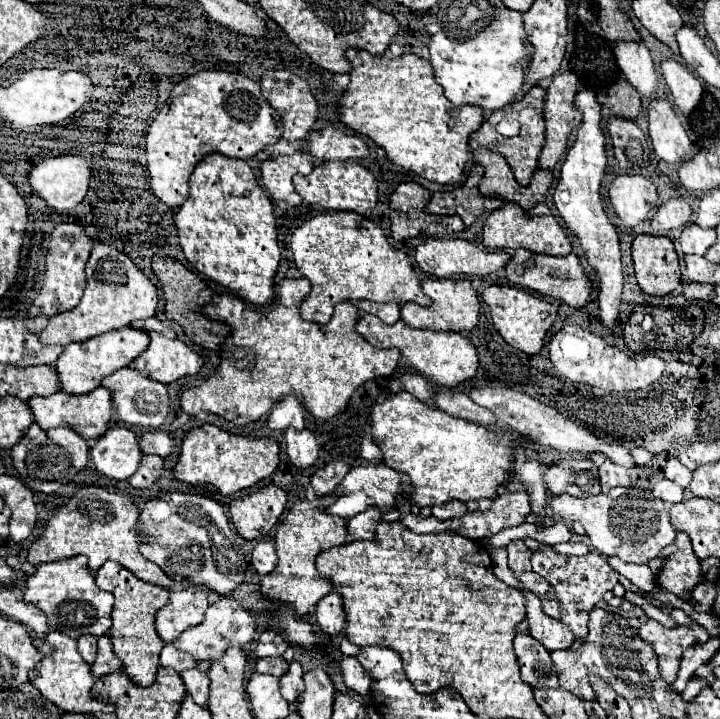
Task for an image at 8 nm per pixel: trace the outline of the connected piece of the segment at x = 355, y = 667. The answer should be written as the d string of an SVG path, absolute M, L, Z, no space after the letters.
M344 657L340 661L340 671L346 683L346 689L360 695L366 703L372 701L370 697L370 675L366 675L364 667L358 663L356 657Z

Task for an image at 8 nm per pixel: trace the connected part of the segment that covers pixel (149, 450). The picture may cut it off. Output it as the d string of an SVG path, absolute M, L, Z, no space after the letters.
M148 431L140 437L140 449L144 455L160 455L166 457L174 449L174 439L164 431Z

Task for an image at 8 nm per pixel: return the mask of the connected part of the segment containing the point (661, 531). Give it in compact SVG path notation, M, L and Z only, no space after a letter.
M614 487L610 493L600 493L594 497L550 497L550 511L560 515L564 521L580 523L594 549L602 555L616 555L626 563L648 563L658 557L658 553L674 543L676 531L668 519L666 503L656 499L650 491Z

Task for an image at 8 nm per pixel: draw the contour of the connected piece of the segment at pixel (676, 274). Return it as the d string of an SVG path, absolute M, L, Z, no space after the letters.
M638 235L632 243L634 273L640 289L648 295L668 295L680 285L680 265L668 237Z

